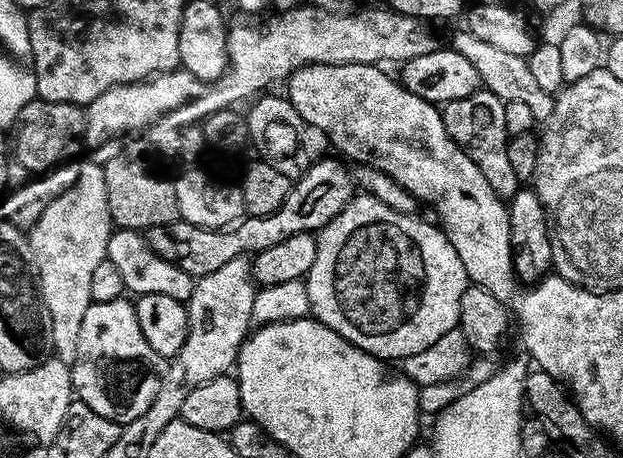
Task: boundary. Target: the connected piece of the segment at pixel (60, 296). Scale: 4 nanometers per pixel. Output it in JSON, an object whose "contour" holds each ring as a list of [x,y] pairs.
{"contour":[[[88,159],[81,164],[80,174],[74,184],[66,191],[62,191],[62,195],[58,195],[58,199],[54,199],[54,203],[50,203],[50,207],[46,207],[46,211],[42,211],[42,215],[38,219],[38,223],[33,225],[28,233],[28,242],[32,244],[34,251],[34,259],[36,260],[36,276],[40,282],[40,298],[44,300],[46,311],[50,315],[50,335],[52,336],[52,352],[59,357],[61,361],[72,362],[78,347],[78,331],[82,327],[82,315],[86,315],[86,307],[92,305],[93,299],[90,295],[90,282],[92,272],[98,268],[98,263],[102,263],[108,256],[108,244],[110,243],[110,235],[114,232],[112,224],[112,216],[110,215],[110,202],[106,199],[106,175],[104,174],[103,164],[97,163],[95,160]]]}

